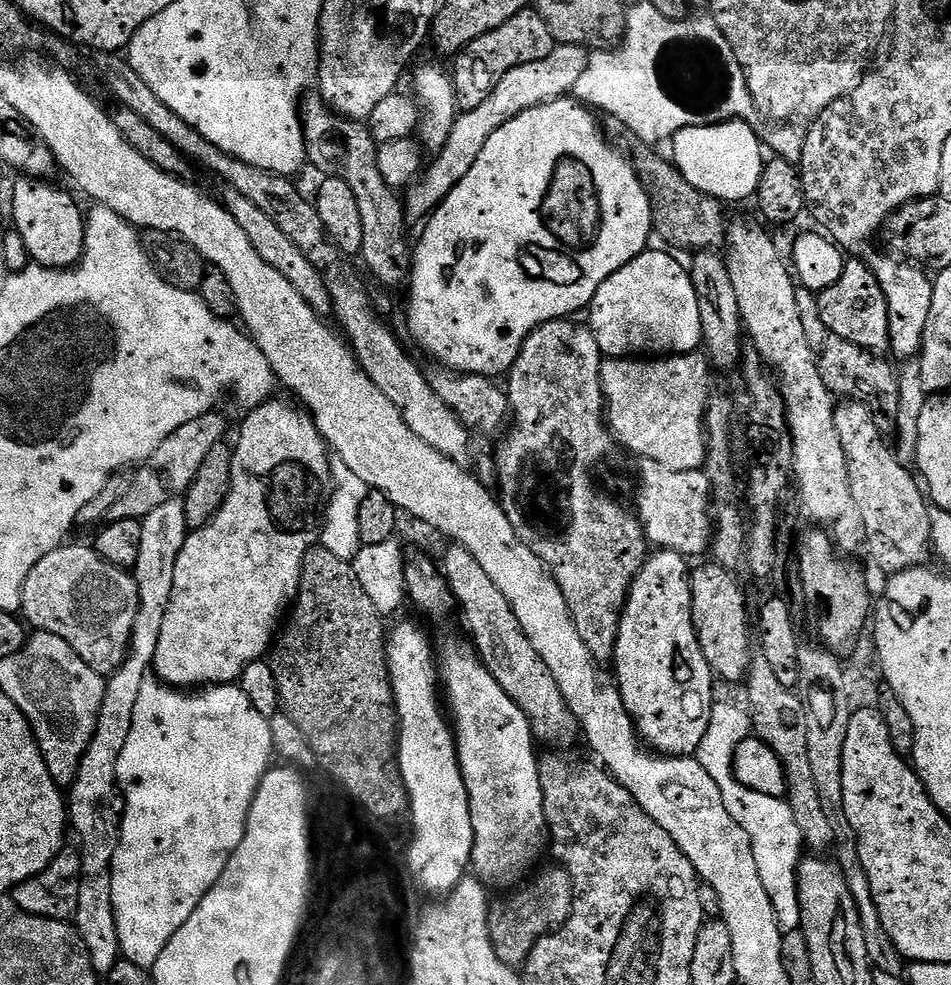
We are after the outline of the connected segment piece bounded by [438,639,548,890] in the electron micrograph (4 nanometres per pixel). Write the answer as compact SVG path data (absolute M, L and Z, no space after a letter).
M467 639L464 640L448 640L441 648L439 645L438 680L442 685L442 696L446 701L451 723L454 725L456 756L460 760L462 778L468 791L474 830L470 868L475 879L489 889L512 890L537 867L536 859L546 852L548 823L542 806L540 762L538 751L536 752L538 744L532 735L527 714L517 706L514 698L506 694L506 690L502 690L502 686L498 686L498 682L494 682L494 678L480 663L475 647Z

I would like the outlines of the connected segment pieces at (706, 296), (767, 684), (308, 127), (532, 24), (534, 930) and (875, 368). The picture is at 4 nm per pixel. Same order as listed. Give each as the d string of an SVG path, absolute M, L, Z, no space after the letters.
M716 250L696 252L692 258L690 275L694 290L698 294L698 318L702 318L702 334L704 335L702 344L706 349L706 355L711 367L713 369L734 367L735 369L742 360L742 349L740 350L742 325L740 323L740 311L738 310L738 297L735 296L734 286L730 283L730 274L728 273L728 265L725 257Z
M753 651L752 661L748 667L746 685L748 684L748 704L746 711L752 719L752 731L755 739L766 742L784 767L784 777L788 787L787 801L790 810L794 810L794 823L802 834L805 845L813 853L824 854L832 848L834 833L822 807L818 795L814 774L810 767L810 753L806 751L806 714L804 703L793 689L782 686L770 667L766 654Z
M308 94L303 97L300 106L300 125L304 131L304 155L309 165L313 164L318 171L324 172L325 177L333 176L342 178L346 186L350 186L350 194L358 202L358 210L362 214L362 250L360 256L366 267L372 271L374 279L385 289L393 290L409 283L412 275L413 249L408 248L404 241L404 202L398 195L397 189L386 186L382 174L378 171L378 154L376 139L370 134L367 123L359 120L347 120L344 116L337 116L331 108L316 94Z
M535 10L514 14L514 18L510 18L510 22L502 22L502 26L498 26L498 30L490 30L490 34L482 34L482 38L467 44L455 57L456 72L451 73L451 78L452 85L456 88L457 109L460 112L469 112L474 110L474 106L482 106L482 102L486 102L486 98L490 98L490 90L494 90L494 86L498 86L498 82L502 82L502 78L506 74L510 74L510 70L514 70L514 66L522 66L526 62L538 62L542 58L546 58L546 54L553 52L556 45L556 40L550 34L550 26L546 26L546 22L542 22L539 12Z
M541 867L531 879L509 891L505 900L500 900L497 904L495 901L488 909L488 929L492 945L498 958L502 958L502 962L506 962L511 968L519 969L528 961L530 950L536 943L564 925L566 918L570 918L572 879L565 868L551 867Z
M797 287L796 297L802 327L806 329L806 342L810 342L810 350L816 355L818 362L818 374L822 374L822 382L826 382L833 397L851 398L871 406L877 413L895 414L898 410L900 381L897 369L892 369L884 361L883 355L867 352L862 346L854 346L854 342L846 342L846 338L838 338L838 334L834 334L834 330L830 330L830 326L826 326L826 322L822 322L818 314L817 293Z

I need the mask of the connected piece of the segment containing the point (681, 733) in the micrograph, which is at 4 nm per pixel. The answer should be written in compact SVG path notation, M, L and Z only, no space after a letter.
M653 551L634 578L620 614L615 664L615 686L641 741L662 756L695 757L710 726L714 677L692 625L690 564L679 552Z

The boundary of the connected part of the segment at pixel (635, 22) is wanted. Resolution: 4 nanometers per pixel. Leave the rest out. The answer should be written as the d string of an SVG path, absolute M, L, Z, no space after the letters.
M651 10L638 11L628 12L624 39L619 47L609 52L596 50L591 53L588 68L582 70L582 78L574 89L579 103L608 112L604 114L622 122L639 143L649 146L659 145L659 140L671 141L690 126L748 120L753 115L752 95L746 86L744 72L715 20L704 14L687 20L671 20Z

